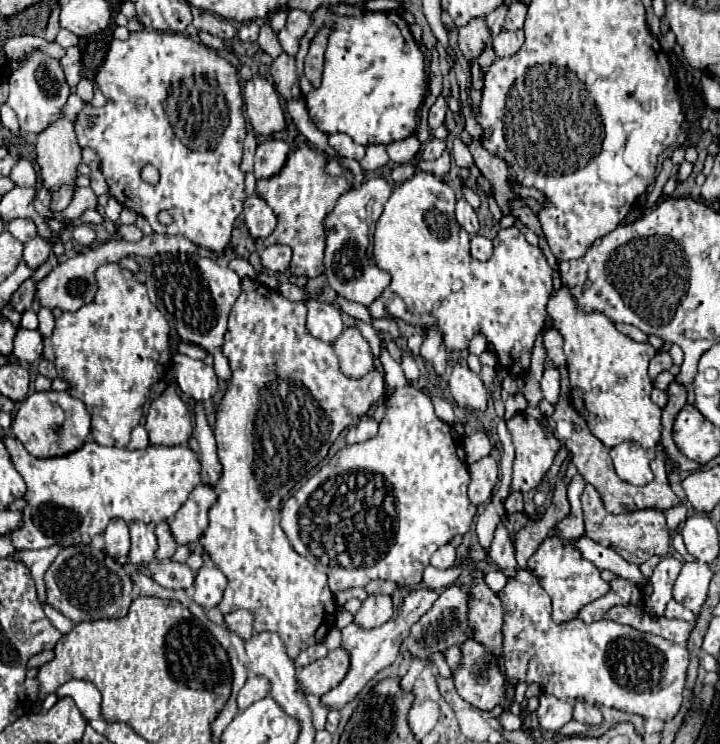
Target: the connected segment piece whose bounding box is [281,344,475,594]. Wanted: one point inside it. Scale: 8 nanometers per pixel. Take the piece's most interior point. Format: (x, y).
(355, 526)

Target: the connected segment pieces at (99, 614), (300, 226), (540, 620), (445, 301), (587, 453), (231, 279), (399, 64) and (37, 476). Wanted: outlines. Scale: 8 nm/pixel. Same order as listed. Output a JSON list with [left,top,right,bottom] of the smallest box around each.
[[45,544,133,622],[257,146,349,278],[499,570,689,722],[373,172,553,378],[549,400,681,514],[143,254,241,380],[296,6,427,144],[3,438,201,550]]

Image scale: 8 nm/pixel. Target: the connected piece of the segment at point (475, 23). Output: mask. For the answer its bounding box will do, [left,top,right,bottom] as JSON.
[459,18,491,60]

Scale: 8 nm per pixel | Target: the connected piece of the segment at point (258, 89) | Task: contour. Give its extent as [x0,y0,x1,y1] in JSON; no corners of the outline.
[243,74,285,136]

